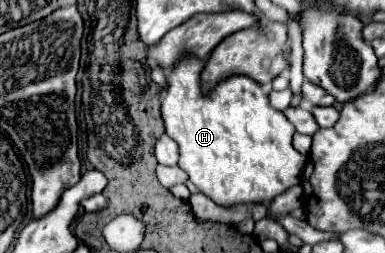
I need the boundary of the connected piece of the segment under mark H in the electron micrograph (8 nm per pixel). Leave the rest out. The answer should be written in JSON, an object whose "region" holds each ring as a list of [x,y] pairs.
{"region":[[[184,57],[168,75],[168,89],[162,95],[162,117],[166,123],[166,133],[180,145],[178,167],[188,173],[196,189],[208,195],[220,207],[234,205],[254,205],[272,203],[272,199],[284,193],[288,187],[300,183],[304,171],[304,155],[292,147],[292,135],[296,129],[292,123],[268,103],[268,91],[252,81],[250,77],[228,77],[210,95],[200,91],[200,73],[204,61],[194,57]]]}

